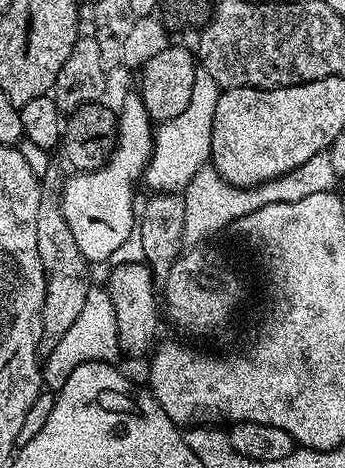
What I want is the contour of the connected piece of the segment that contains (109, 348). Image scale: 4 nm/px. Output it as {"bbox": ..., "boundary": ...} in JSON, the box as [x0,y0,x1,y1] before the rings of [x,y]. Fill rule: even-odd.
{"bbox":[42,286,120,392],"boundary":[[[91,286],[89,288],[78,319],[71,324],[71,327],[57,342],[52,343],[50,350],[47,360],[44,359],[42,365],[42,381],[53,392],[61,390],[63,384],[67,382],[67,378],[71,376],[71,372],[79,365],[91,362],[111,364],[117,360],[116,357],[120,357],[114,308],[111,305],[108,291],[104,287]]]}

